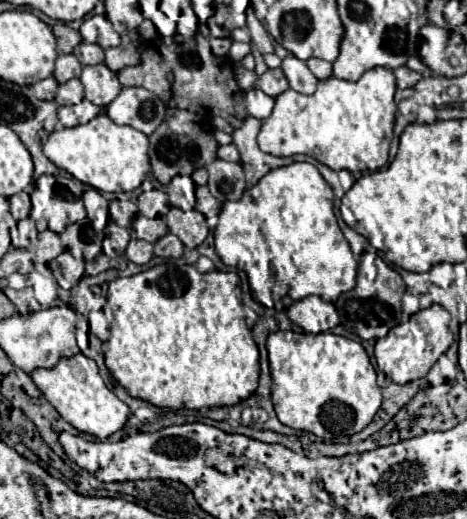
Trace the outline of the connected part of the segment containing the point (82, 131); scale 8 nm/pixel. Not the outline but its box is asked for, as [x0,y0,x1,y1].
[44,112,150,192]

